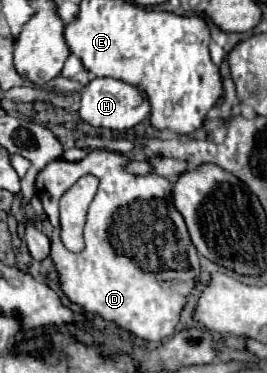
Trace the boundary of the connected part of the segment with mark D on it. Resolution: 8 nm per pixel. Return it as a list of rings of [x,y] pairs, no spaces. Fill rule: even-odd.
[[[90,151],[90,155],[78,163],[68,163],[56,159],[48,163],[36,177],[36,195],[44,205],[44,211],[54,227],[52,237],[52,263],[58,271],[60,289],[72,305],[80,305],[86,313],[98,315],[104,321],[112,321],[140,339],[162,341],[172,337],[174,327],[178,325],[182,305],[186,305],[186,289],[196,287],[200,275],[200,255],[188,237],[188,229],[180,211],[172,205],[172,181],[160,175],[132,175],[126,171],[128,157],[116,151]],[[82,175],[98,177],[98,191],[88,209],[86,227],[84,227],[84,249],[80,253],[70,253],[60,241],[60,221],[58,221],[58,201]]]

